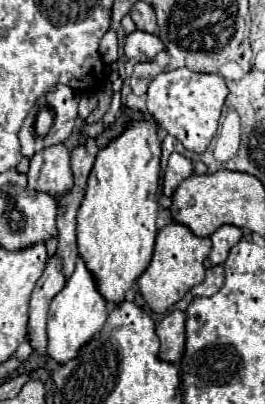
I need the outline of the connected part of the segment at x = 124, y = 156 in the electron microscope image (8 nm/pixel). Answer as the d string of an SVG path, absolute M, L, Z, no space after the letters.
M133 121L123 135L101 149L89 175L85 199L77 213L77 247L109 305L125 301L125 293L151 263L157 237L157 187L161 147L153 121Z

